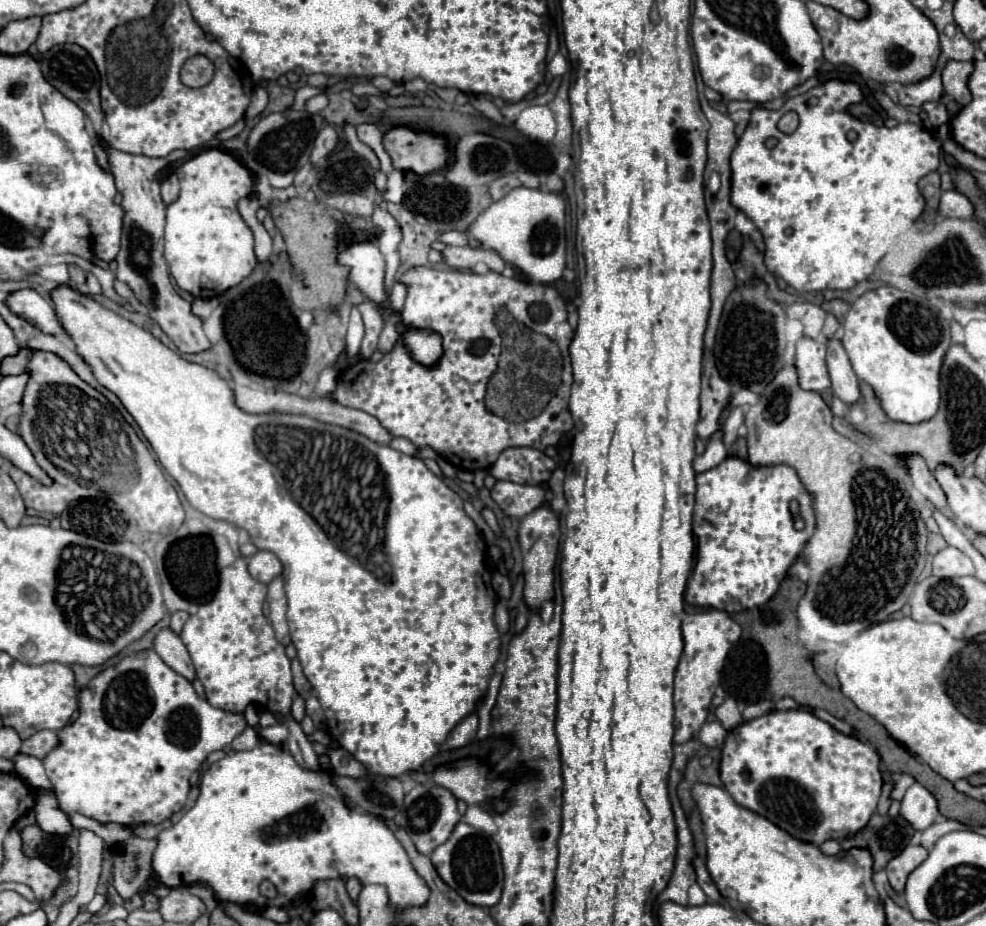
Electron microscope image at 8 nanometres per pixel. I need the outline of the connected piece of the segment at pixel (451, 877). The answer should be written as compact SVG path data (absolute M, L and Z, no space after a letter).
M457 823L453 829L449 841L439 845L431 861L439 873L439 877L451 885L469 905L479 905L479 907L491 907L499 903L501 889L503 889L503 867L501 867L501 857L495 841L483 833L481 829L475 829L467 823Z

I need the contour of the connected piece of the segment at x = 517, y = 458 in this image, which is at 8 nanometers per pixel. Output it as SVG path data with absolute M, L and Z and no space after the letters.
M511 447L499 455L495 465L489 469L489 473L495 479L503 479L503 481L541 485L549 481L555 467L557 467L555 461L547 457L543 451Z

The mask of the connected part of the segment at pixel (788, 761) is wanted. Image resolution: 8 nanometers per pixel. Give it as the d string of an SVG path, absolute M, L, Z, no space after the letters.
M803 709L771 711L769 715L745 721L727 733L721 751L721 781L725 791L745 809L769 819L799 841L821 845L823 841L853 837L877 811L883 779L879 755L873 747L855 737L843 735L829 723Z

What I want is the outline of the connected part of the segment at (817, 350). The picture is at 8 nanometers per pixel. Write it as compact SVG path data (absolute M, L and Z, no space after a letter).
M801 337L795 343L795 349L797 351L793 365L799 375L799 385L805 391L817 391L817 393L827 389L831 383L825 365L825 343L815 341L811 337Z

